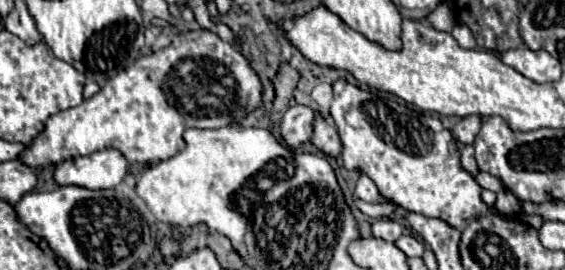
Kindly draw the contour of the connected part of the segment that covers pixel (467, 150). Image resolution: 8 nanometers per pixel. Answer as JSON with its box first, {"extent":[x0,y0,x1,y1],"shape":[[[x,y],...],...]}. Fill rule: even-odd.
{"extent":[461,145,477,177],"shape":[[[465,145],[461,149],[461,163],[473,177],[477,175],[477,163],[475,163],[475,157],[473,157],[473,145]]]}

